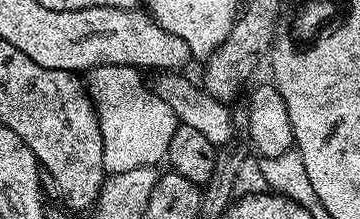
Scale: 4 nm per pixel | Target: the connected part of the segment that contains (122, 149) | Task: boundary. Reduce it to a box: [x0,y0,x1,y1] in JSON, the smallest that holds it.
[85,64,180,173]

